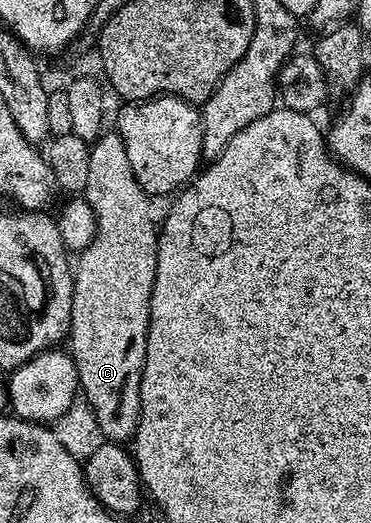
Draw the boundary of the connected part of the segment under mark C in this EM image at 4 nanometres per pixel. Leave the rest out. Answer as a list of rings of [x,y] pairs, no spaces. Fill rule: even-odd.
[[[102,133],[92,140],[87,161],[87,185],[84,201],[94,213],[97,231],[89,246],[76,256],[73,273],[73,300],[67,332],[67,350],[73,356],[80,394],[89,402],[88,410],[98,422],[104,438],[110,442],[128,442],[137,430],[141,416],[141,374],[147,353],[151,293],[155,285],[158,224],[149,212],[150,196],[135,181],[123,137]]]

